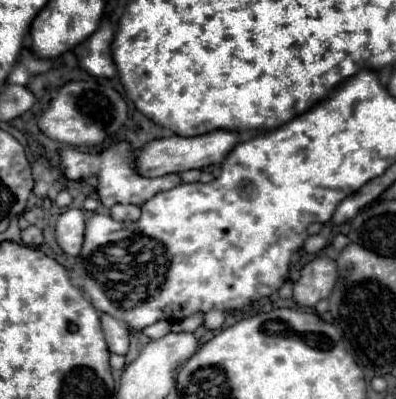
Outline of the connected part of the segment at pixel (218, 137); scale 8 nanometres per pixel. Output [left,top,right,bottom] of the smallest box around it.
[137,129,239,177]

